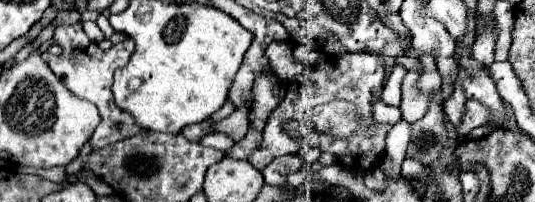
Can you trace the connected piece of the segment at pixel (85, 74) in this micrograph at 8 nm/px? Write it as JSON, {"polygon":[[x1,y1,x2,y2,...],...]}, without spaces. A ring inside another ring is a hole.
{"polygon":[[73,24,73,26,61,26,61,56,51,56,49,52,43,52,43,60,47,62,47,66,51,68,51,72,71,90,73,96,89,100,97,106,99,114,101,114,101,124,97,126,97,130,93,132,89,144,95,150,105,148,107,144,131,138,133,134,145,132,141,130,141,126,137,126,137,122,133,122,131,114,125,114,121,108,115,106,113,102,113,92,111,92,111,84,113,84,113,74,117,68,127,66,129,58,135,50,135,42,131,38,125,38,123,42,113,44,109,50,101,50,95,42,89,42,89,38,85,36,81,24],[121,124,121,128,117,128]]}

